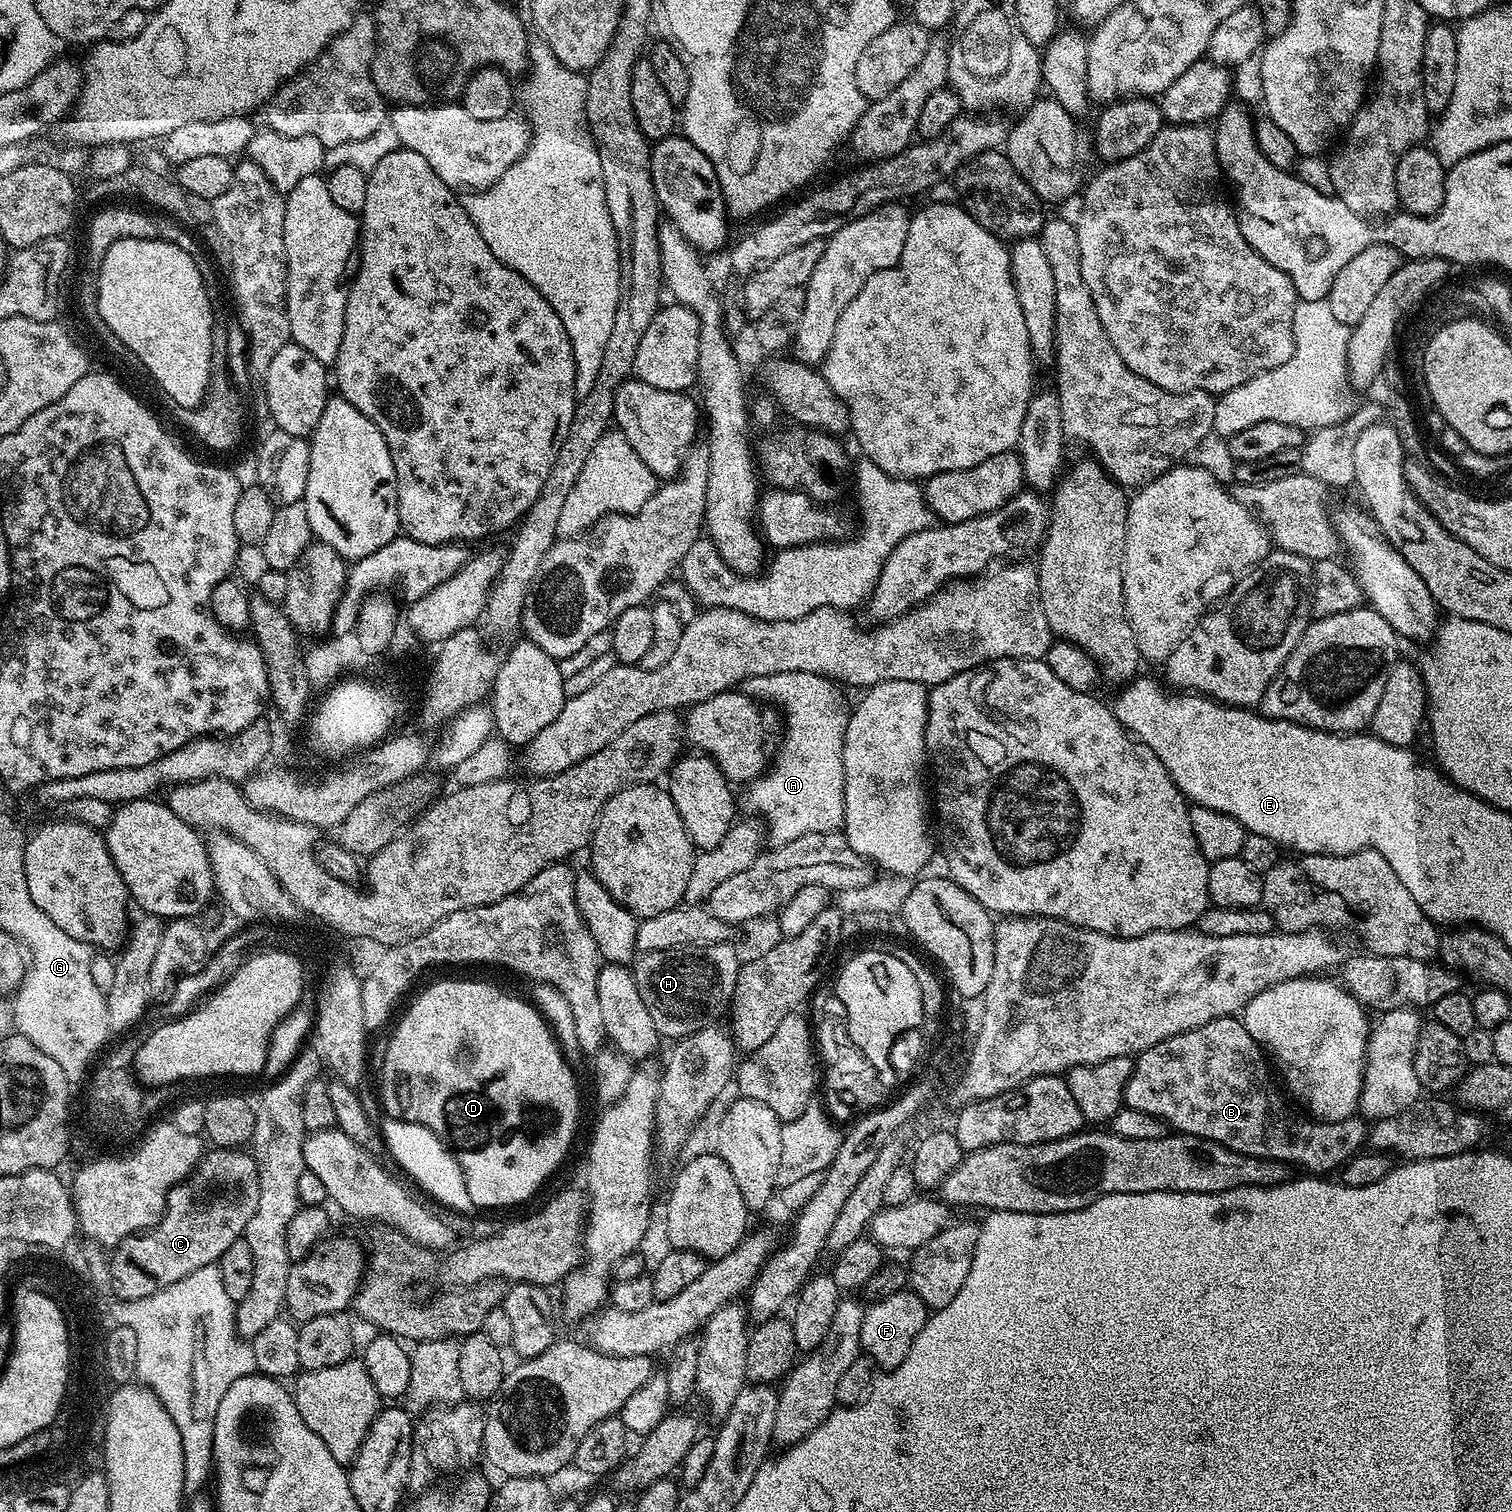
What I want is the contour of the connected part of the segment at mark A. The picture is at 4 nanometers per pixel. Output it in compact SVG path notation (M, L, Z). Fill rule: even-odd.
M783 671L782 674L751 676L742 690L755 700L768 700L782 708L786 716L786 730L772 767L755 778L747 787L748 806L764 816L769 841L776 846L789 844L808 833L835 832L843 827L845 814L844 736L849 713L842 708L839 687L835 681L809 671Z

